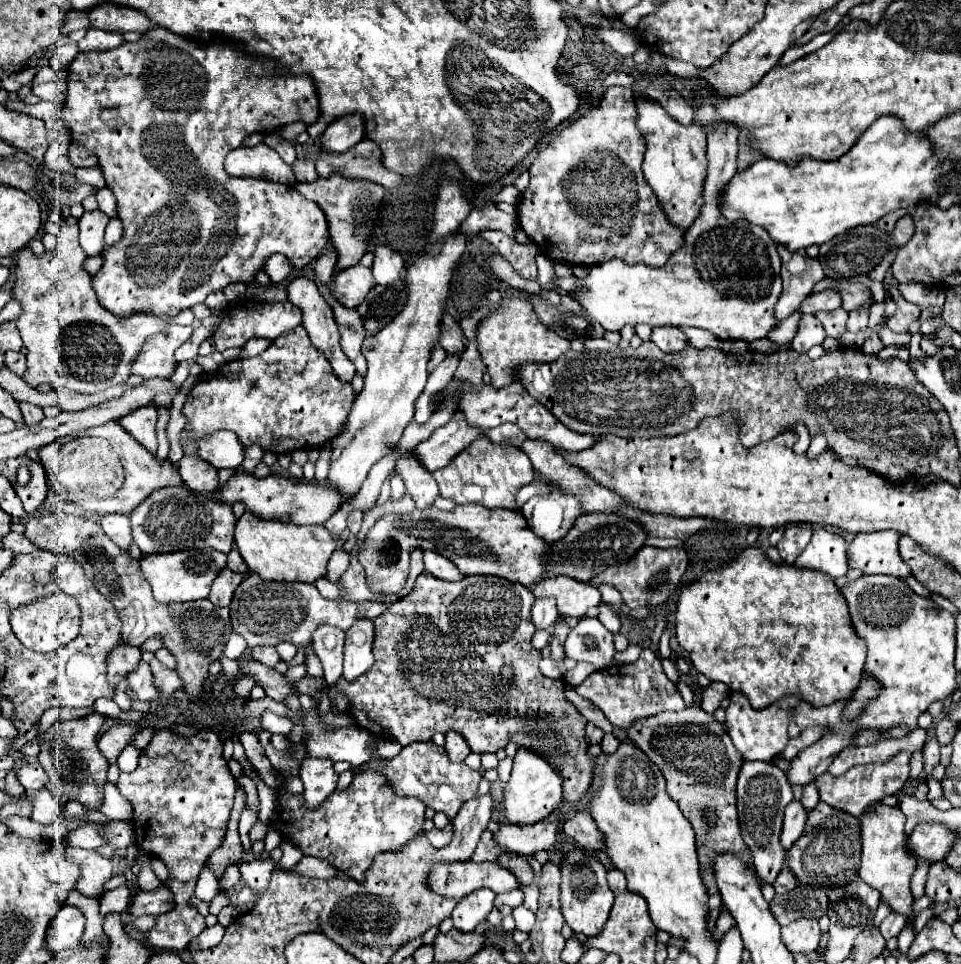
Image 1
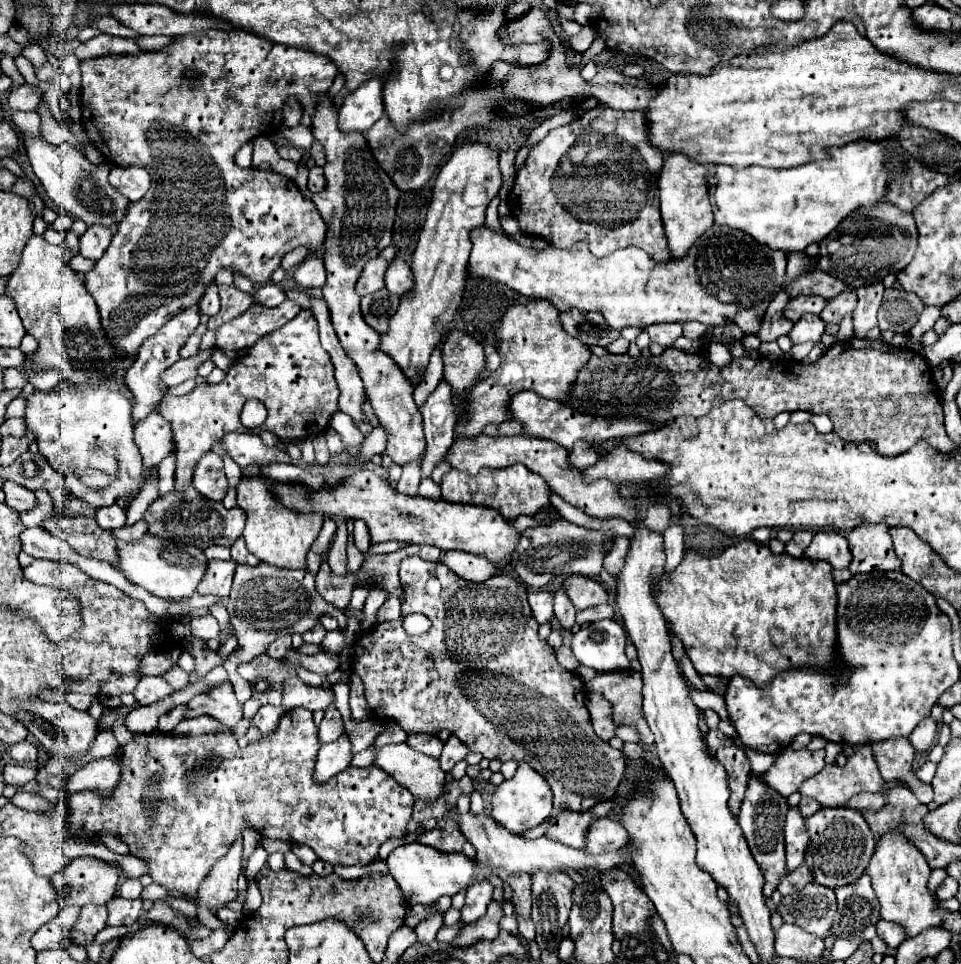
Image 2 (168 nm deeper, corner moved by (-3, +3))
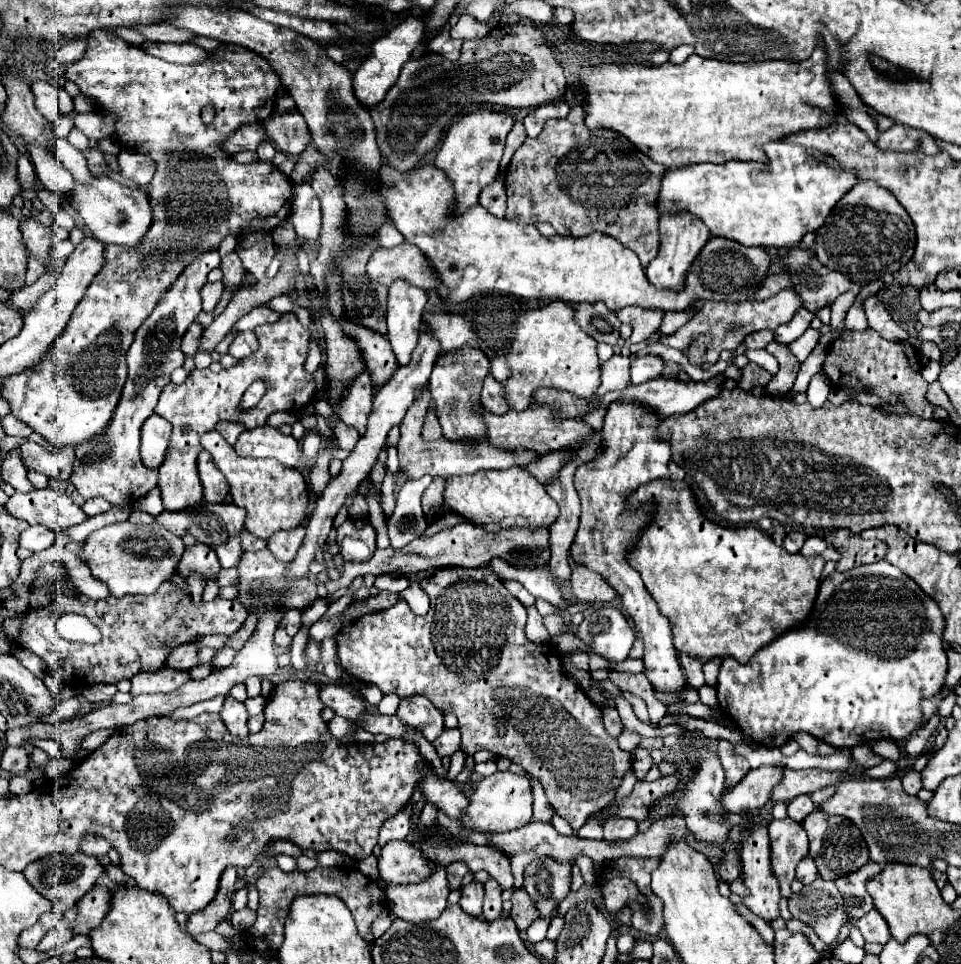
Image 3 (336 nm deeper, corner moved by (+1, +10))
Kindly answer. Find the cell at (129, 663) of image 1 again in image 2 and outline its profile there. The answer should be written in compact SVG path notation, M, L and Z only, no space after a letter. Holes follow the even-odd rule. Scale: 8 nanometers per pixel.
M154 651L146 657L142 657L144 675L166 675L172 667L174 667L174 663L160 651Z

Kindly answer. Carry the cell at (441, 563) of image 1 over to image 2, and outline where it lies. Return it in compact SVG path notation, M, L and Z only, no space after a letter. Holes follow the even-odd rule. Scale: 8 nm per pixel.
M450 551L450 553L444 553L442 563L448 565L458 577L472 581L472 583L484 583L492 575L502 573L502 569L498 569L498 565L494 565L492 561L486 561L486 557L478 557L474 553Z

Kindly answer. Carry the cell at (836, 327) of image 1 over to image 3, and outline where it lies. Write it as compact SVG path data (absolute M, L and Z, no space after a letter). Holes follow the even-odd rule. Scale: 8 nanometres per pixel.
M794 248L786 256L786 270L794 274L794 290L812 312L830 306L840 294L850 290L850 280L836 270L822 266L812 250Z

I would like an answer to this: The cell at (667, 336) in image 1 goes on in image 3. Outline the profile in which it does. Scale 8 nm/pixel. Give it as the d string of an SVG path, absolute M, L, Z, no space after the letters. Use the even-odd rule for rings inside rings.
M626 306L616 312L622 324L632 326L632 336L630 342L642 342L650 338L662 324L662 312L658 310L642 310L640 306Z

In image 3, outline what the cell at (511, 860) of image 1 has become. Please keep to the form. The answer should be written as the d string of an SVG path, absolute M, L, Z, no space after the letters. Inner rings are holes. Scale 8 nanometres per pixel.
M524 888L512 892L512 914L510 914L510 918L516 922L516 926L522 934L526 932L526 928L534 920L538 920L538 912L534 910L534 902L530 902Z

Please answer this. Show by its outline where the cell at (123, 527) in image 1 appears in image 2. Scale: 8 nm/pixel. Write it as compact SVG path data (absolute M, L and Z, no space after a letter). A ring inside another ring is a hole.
M118 505L98 507L94 519L102 529L116 529L116 527L122 527L126 523L126 511Z

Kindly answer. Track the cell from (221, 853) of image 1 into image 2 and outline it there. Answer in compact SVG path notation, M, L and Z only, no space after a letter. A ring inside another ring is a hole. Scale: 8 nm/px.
M238 839L228 855L218 861L198 889L198 905L216 911L238 897L238 877L242 861L242 841Z

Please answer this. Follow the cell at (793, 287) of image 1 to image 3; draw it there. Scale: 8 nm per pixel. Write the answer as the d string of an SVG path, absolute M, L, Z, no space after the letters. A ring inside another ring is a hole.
M758 330L746 338L746 344L748 344L748 348L766 348L766 344L772 340L774 340L772 330Z

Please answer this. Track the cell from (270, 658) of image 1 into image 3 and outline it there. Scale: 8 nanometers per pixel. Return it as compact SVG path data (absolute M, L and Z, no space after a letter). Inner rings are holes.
M290 610L290 614L284 614L284 620L278 624L280 628L284 628L288 632L288 636L294 636L298 630L300 630L300 616L298 610Z

